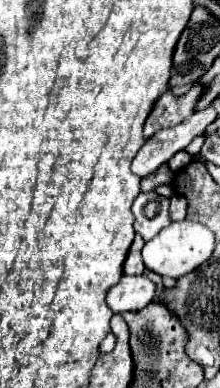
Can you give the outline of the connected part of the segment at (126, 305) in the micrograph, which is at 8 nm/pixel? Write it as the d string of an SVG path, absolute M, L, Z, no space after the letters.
M126 277L110 287L106 295L106 303L114 313L124 313L124 311L140 311L154 299L154 283L146 277Z

